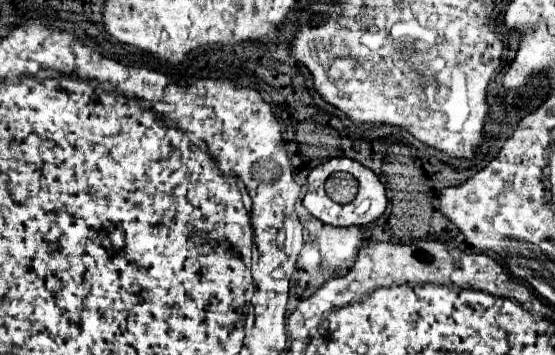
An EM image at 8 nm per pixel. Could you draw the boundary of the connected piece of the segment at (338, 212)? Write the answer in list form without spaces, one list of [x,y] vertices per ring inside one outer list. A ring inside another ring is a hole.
[[[334,157],[320,165],[316,165],[308,173],[308,193],[304,197],[304,207],[320,221],[336,227],[348,227],[348,225],[368,225],[376,221],[386,211],[386,189],[380,183],[380,179],[364,165],[360,165],[354,159],[348,157]],[[342,173],[342,197],[328,195],[326,193],[326,181],[330,175]]]

